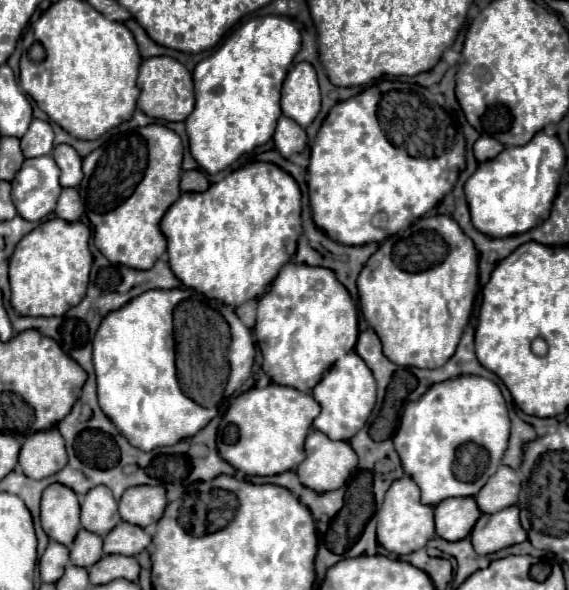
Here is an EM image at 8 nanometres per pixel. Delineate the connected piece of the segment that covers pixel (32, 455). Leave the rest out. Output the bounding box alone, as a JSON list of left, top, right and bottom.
[19,428,67,480]

